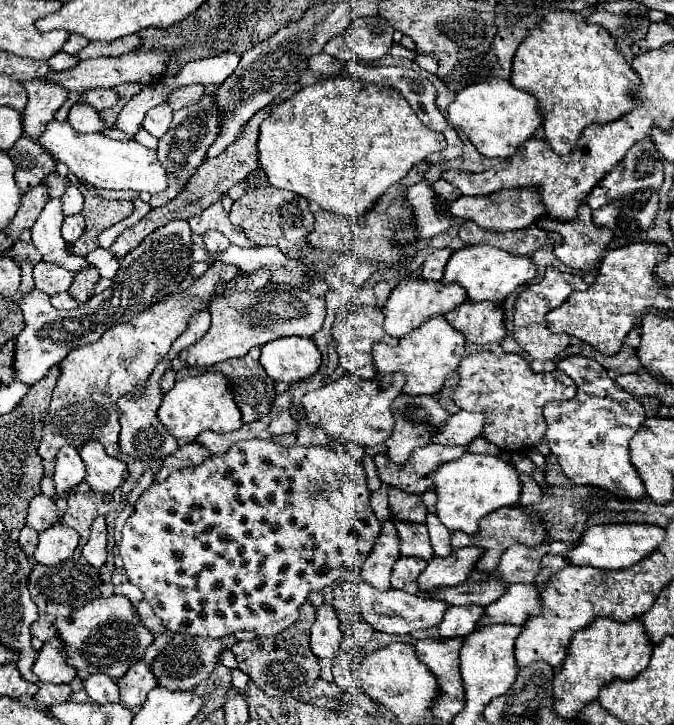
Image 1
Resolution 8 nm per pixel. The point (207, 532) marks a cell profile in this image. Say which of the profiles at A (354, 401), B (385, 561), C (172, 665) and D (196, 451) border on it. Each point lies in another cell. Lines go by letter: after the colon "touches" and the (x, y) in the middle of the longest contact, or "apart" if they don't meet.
A: touches (336, 448)
B: touches (368, 554)
C: touches (203, 635)
D: touches (181, 469)

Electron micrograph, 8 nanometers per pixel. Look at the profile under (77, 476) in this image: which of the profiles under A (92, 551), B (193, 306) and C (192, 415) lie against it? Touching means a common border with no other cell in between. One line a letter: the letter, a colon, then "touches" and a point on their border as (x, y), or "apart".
A: apart
B: touches (64, 446)
C: apart

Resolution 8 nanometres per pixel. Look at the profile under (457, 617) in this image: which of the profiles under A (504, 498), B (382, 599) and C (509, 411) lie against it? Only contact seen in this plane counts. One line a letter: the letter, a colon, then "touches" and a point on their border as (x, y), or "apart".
A: apart
B: touches (443, 615)
C: apart

